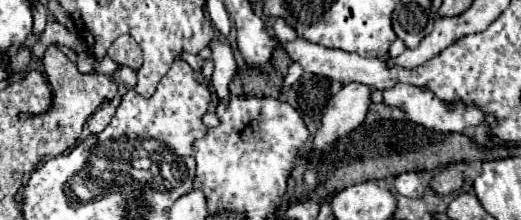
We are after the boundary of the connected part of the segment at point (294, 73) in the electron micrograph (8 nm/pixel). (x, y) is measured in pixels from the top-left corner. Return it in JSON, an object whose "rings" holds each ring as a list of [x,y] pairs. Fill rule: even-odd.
{"rings":[[[292,64],[292,66],[290,66],[290,70],[288,70],[286,78],[284,78],[284,88],[282,88],[282,92],[284,92],[284,94],[286,94],[286,92],[288,92],[288,88],[290,88],[290,86],[292,86],[300,76],[302,76],[302,72],[304,72],[304,70],[302,70],[302,66],[300,66],[300,64]]]}

